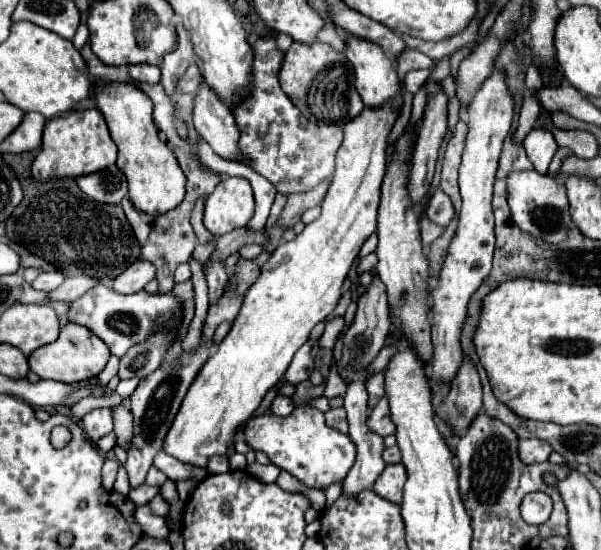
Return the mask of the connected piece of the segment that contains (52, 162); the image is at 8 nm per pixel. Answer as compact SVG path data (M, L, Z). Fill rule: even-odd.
M96 108L72 110L62 116L46 120L42 150L34 158L32 176L36 180L48 178L76 178L96 170L104 170L116 162L116 144L110 140L110 132L104 124L102 114Z

